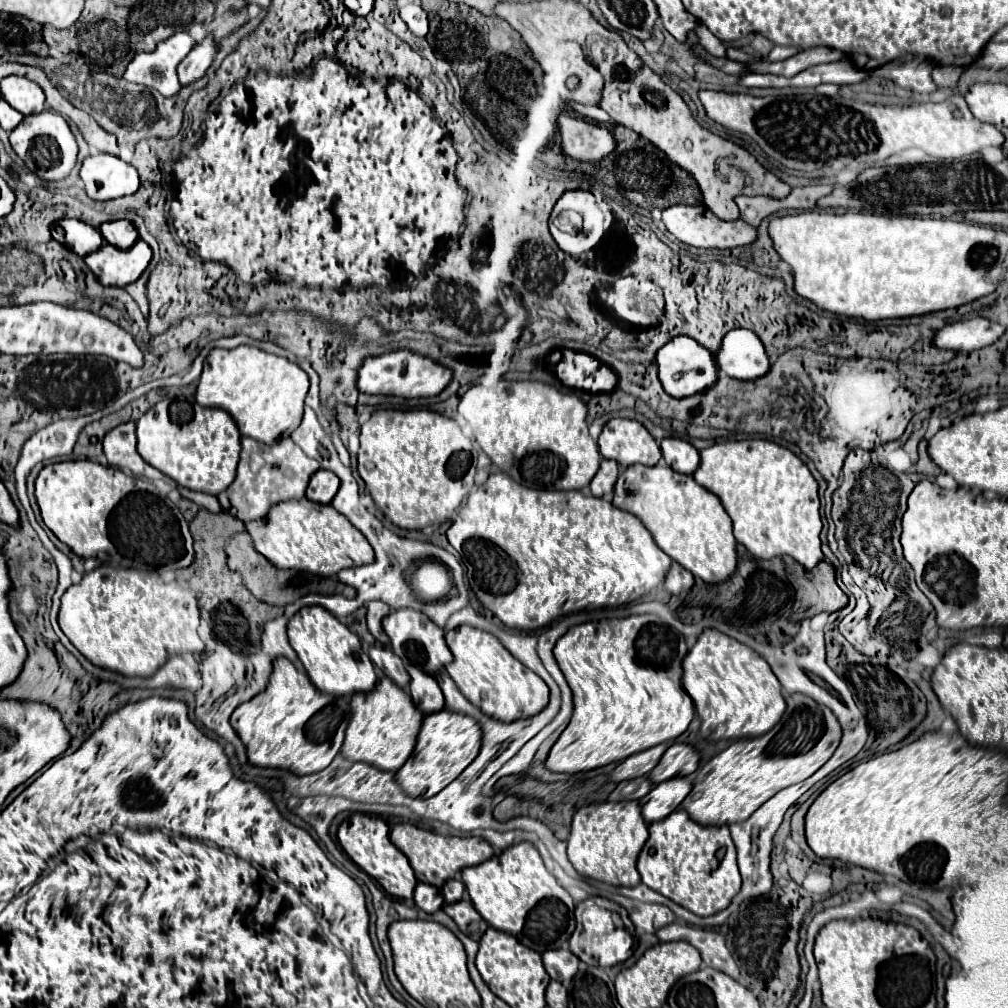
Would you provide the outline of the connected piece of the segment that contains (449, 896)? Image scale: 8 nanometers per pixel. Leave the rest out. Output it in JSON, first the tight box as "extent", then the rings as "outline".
{"extent":[443,879,465,903],"outline":[[[451,879],[447,881],[443,887],[443,897],[447,903],[455,903],[455,901],[461,901],[463,899],[463,891],[465,891],[465,885],[461,883],[461,879]]]}

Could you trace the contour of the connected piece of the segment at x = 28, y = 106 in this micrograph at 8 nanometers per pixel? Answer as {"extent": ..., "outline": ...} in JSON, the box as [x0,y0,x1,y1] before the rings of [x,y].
{"extent":[1,75,45,115],"outline":[[[17,75],[5,77],[1,81],[1,93],[3,99],[23,115],[41,113],[45,109],[45,95],[41,87],[25,77],[17,77]]]}

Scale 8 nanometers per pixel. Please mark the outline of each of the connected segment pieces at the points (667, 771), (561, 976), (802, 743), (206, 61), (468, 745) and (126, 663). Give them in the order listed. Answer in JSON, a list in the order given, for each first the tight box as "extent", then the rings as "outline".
[{"extent":[649,743,701,785],"outline":[[[675,743],[661,757],[659,765],[651,771],[649,779],[653,785],[657,785],[671,777],[687,777],[699,767],[699,759],[701,759],[701,755],[691,745]]]},{"extent":[543,949,579,983],"outline":[[[553,949],[553,951],[543,953],[543,963],[545,963],[545,971],[549,973],[549,977],[563,983],[563,981],[571,981],[575,977],[579,959],[571,951]]]},{"extent":[681,693,841,825],"outline":[[[793,693],[785,697],[787,701],[787,711],[783,713],[781,721],[767,731],[765,735],[753,737],[753,739],[739,739],[733,741],[725,751],[715,755],[695,777],[691,793],[685,797],[681,807],[691,815],[693,821],[703,823],[703,825],[733,825],[739,821],[745,821],[751,817],[767,799],[771,799],[777,791],[799,783],[807,777],[811,777],[837,749],[839,739],[841,739],[841,727],[825,705],[819,705],[807,695]]]},{"extent":[177,33,217,85],"outline":[[[211,33],[211,35],[207,35],[201,43],[197,43],[197,45],[189,51],[189,55],[179,63],[177,73],[179,73],[181,85],[191,83],[191,81],[203,77],[205,71],[209,69],[209,65],[213,63],[215,53],[217,53],[217,45],[215,45],[213,33]]]},{"extent":[397,709,481,799],"outline":[[[447,709],[429,713],[423,717],[421,731],[417,735],[417,745],[411,757],[397,771],[397,783],[409,797],[429,799],[461,775],[461,771],[477,757],[479,747],[481,747],[481,729],[471,717]]]},{"extent":[59,566,203,677],"outline":[[[102,566],[83,575],[81,583],[71,585],[61,597],[59,627],[93,665],[129,677],[151,677],[171,655],[203,651],[203,641],[197,635],[199,605],[195,595],[189,589],[181,587],[177,581],[165,583],[154,569],[147,571]]]}]

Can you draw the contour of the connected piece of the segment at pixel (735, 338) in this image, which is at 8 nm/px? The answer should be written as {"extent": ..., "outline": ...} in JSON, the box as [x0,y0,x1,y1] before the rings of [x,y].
{"extent":[715,329,769,381],"outline":[[[733,329],[733,331],[729,331],[721,339],[721,347],[715,353],[715,363],[717,363],[717,369],[721,373],[727,373],[729,377],[743,379],[743,381],[763,377],[769,371],[769,357],[767,357],[759,337],[753,331],[749,331],[749,329]]]}

